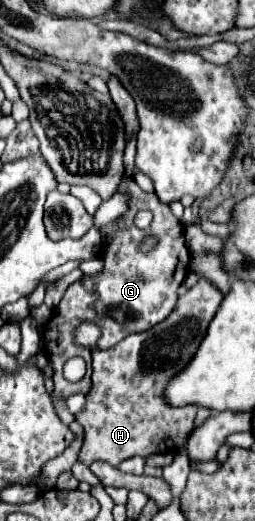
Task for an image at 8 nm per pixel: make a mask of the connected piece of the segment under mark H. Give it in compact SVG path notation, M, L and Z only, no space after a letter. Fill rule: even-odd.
M199 277L199 283L179 297L169 319L125 337L111 349L93 349L93 385L85 395L83 411L75 415L85 429L85 441L79 451L83 465L105 461L117 467L129 457L175 451L175 447L187 441L197 407L173 409L163 403L161 391L165 383L189 363L193 351L197 351L221 299L223 295L209 281Z

